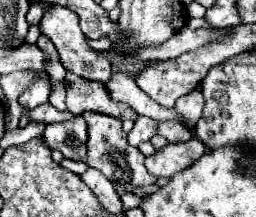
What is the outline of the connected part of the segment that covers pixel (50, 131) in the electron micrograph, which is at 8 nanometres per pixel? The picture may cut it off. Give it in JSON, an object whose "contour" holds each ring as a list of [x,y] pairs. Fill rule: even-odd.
{"contour":[[[82,116],[74,120],[48,124],[44,130],[44,140],[52,150],[60,150],[70,160],[84,160],[86,152],[86,122]]]}

